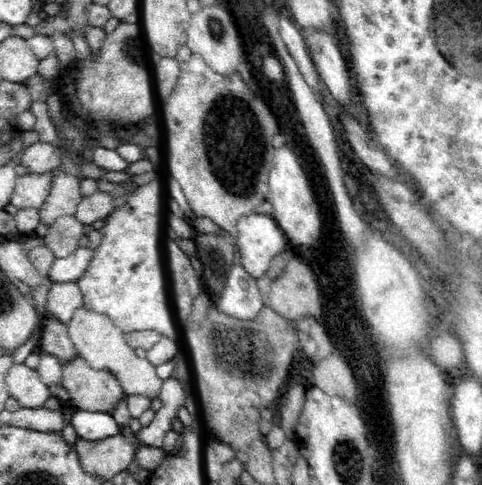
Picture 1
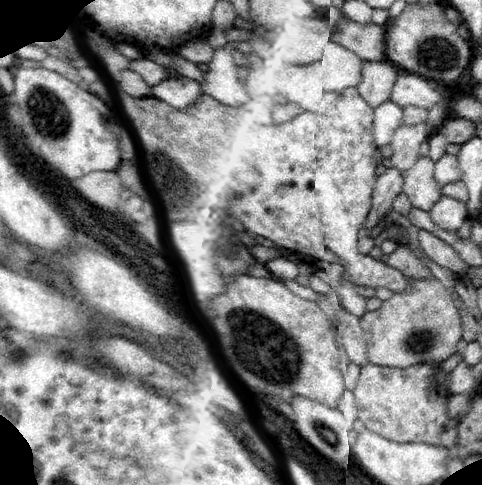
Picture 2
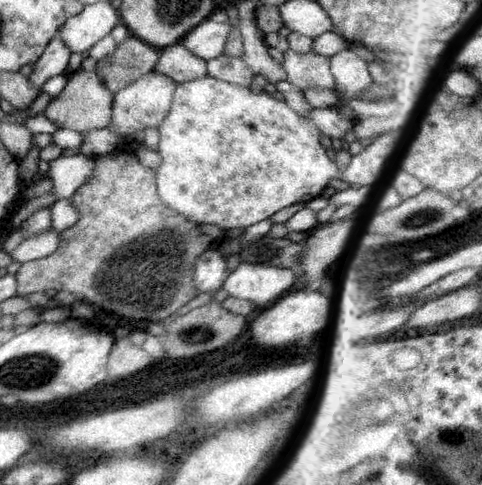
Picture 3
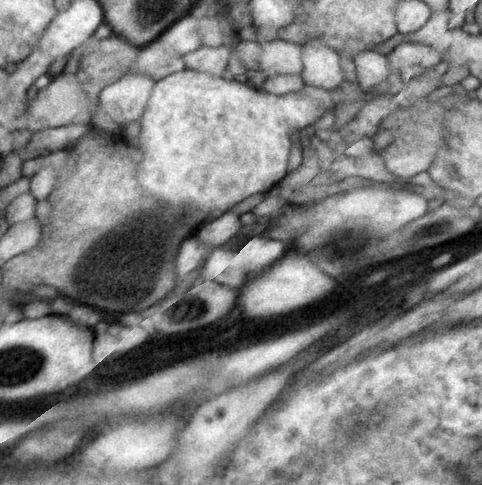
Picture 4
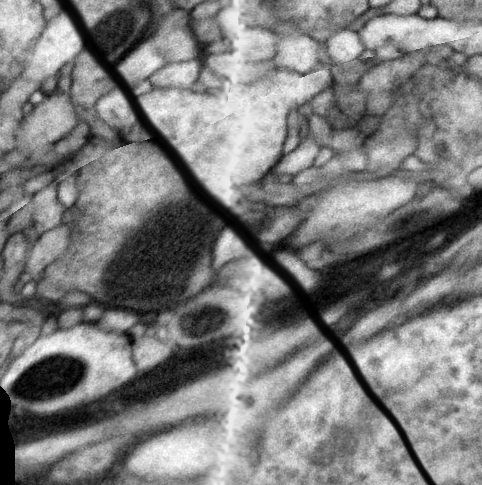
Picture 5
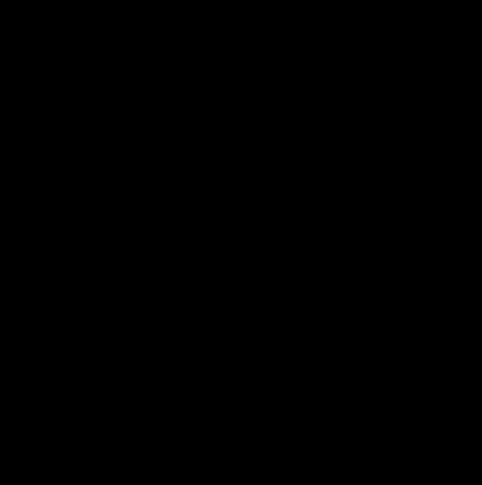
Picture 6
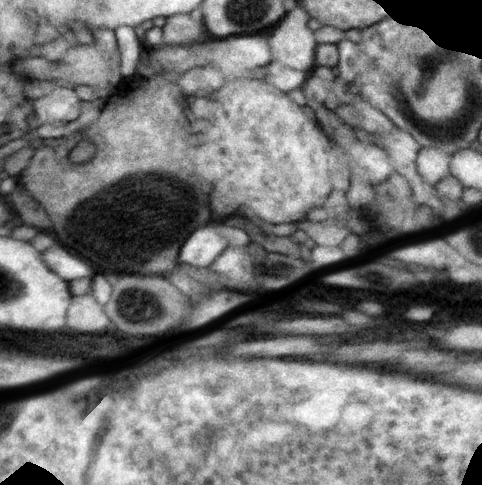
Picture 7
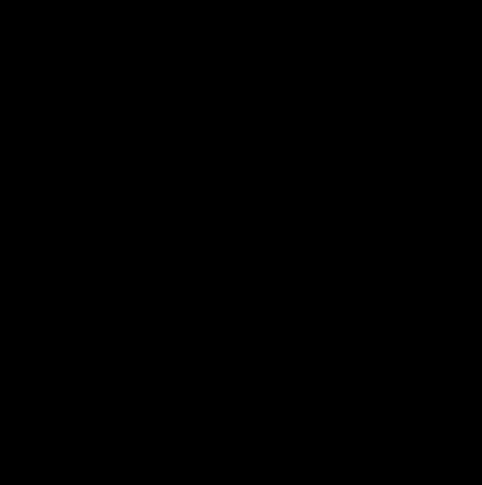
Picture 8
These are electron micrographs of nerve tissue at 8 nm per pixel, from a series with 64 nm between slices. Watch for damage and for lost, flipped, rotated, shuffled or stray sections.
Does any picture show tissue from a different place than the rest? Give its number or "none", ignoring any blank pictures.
none

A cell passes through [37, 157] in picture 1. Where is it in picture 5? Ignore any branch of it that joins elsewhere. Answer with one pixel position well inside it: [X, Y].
[299, 53]

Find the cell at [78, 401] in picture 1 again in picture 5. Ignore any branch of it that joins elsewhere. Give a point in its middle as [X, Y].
[57, 117]

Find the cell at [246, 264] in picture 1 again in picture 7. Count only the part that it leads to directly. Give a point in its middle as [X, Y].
[236, 263]

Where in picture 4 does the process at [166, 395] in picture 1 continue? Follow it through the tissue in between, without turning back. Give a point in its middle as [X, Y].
[42, 183]

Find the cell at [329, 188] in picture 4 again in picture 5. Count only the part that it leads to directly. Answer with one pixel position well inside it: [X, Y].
[285, 196]

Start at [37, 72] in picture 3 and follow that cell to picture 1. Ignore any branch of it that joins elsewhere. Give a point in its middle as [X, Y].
[40, 419]

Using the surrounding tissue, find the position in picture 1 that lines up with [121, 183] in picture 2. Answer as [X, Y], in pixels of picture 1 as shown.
[314, 369]

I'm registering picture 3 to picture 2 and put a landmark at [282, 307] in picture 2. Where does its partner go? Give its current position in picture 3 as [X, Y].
[336, 238]

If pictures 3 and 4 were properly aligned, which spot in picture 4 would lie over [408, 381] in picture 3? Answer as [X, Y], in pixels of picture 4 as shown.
[428, 388]

